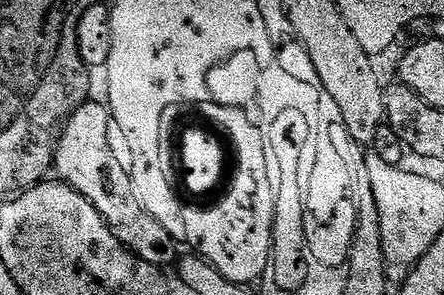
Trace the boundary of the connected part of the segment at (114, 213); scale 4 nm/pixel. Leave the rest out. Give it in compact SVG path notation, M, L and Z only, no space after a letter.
M90 102L82 103L68 119L67 126L63 129L63 135L59 139L59 148L55 150L54 174L62 182L68 183L77 193L83 194L100 211L101 217L111 226L112 233L137 258L158 265L166 265L165 263L171 262L174 264L177 259L177 254L175 255L177 242L170 235L169 229L165 229L165 225L161 225L161 221L157 221L157 217L153 217L153 213L144 209L141 201L135 203L135 199L131 199L131 187L127 187L127 175L123 175L123 171L119 171L119 163L115 163L111 151L107 151L107 139L103 139L103 131L112 126L112 123L112 119L107 113L97 109Z

